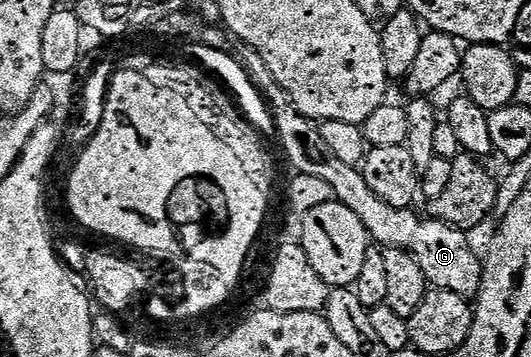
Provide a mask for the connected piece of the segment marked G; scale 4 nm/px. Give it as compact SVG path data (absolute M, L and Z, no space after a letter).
M251 52L245 55L244 62L248 65L257 88L272 101L272 118L276 121L277 132L280 133L280 146L284 149L289 164L293 166L291 169L306 176L319 176L326 180L326 184L330 184L332 189L333 199L350 208L350 212L354 212L354 216L362 220L373 243L384 248L404 250L410 256L414 256L414 260L418 260L418 268L426 272L429 287L449 290L469 300L475 299L480 292L484 263L481 255L476 255L475 248L468 243L468 238L464 235L467 233L459 226L451 226L431 216L419 218L414 212L415 209L394 208L386 204L386 200L374 196L374 192L370 192L370 186L366 184L363 173L357 167L338 160L338 156L330 152L326 140L322 140L317 123L302 116L302 112L298 112L290 96L274 80L262 56Z

